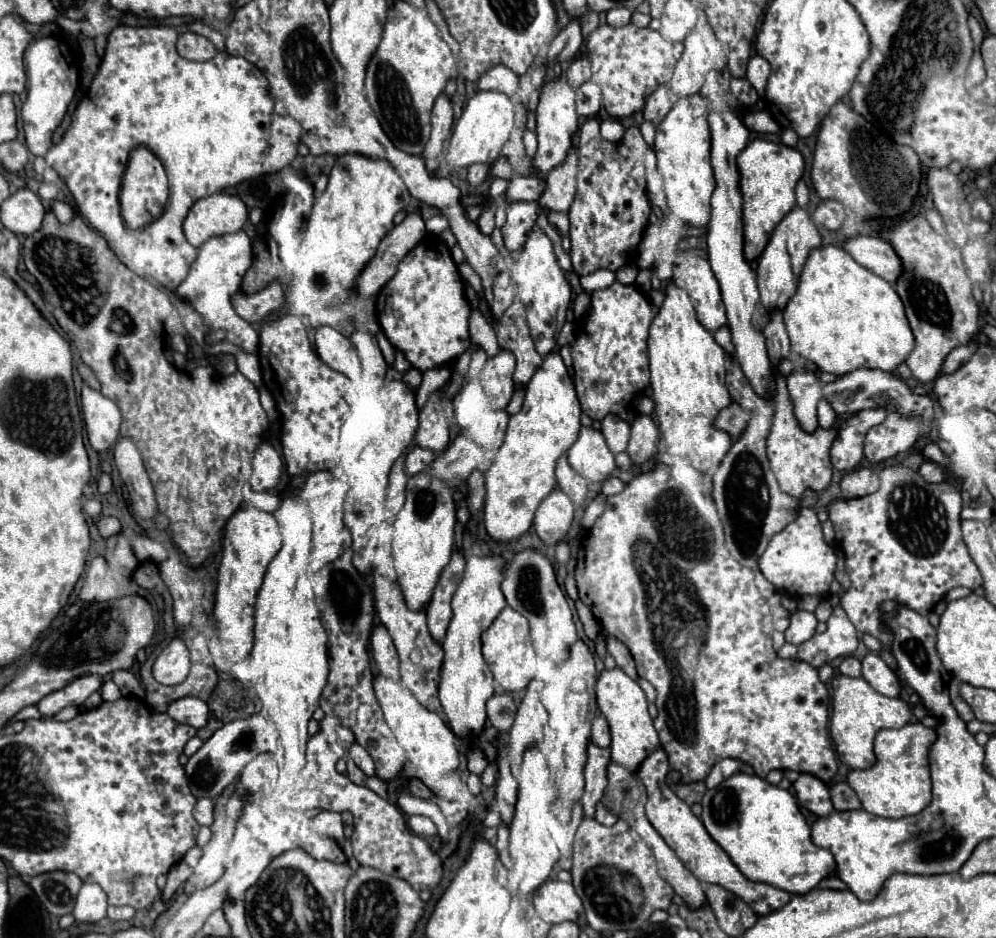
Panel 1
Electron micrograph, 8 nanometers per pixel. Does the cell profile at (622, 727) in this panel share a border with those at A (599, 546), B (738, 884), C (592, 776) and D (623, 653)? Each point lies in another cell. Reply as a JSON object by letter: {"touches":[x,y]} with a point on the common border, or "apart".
{"A":{"touches":[656,733]},"B":{"touches":[647,757]},"C":{"touches":[610,753]},"D":{"touches":[627,673]}}

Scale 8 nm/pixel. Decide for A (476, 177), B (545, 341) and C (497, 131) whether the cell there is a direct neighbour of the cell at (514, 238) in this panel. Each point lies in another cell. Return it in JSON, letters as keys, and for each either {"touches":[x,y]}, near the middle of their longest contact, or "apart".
{"A":"apart","B":{"touches":[525,239]},"C":"apart"}

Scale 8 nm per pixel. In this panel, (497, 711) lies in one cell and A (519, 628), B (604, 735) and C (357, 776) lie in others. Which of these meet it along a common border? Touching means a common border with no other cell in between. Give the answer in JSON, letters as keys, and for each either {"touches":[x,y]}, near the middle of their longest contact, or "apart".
{"A":{"touches":[507,692]},"B":"apart","C":"apart"}

